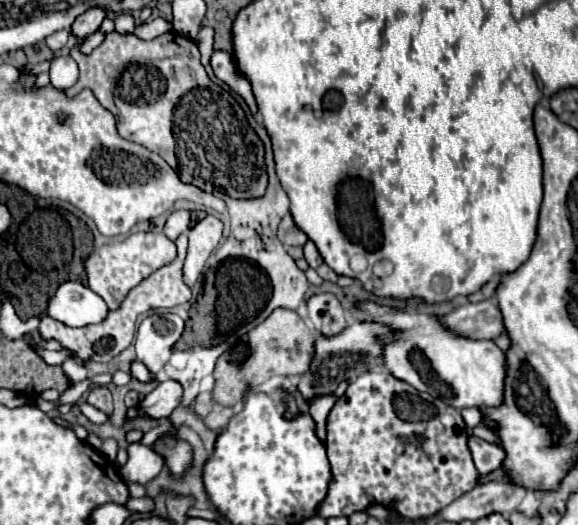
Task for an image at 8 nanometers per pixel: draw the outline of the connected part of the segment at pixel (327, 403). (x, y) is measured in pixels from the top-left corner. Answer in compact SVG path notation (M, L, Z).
M316 396L308 403L309 414L316 424L316 434L320 442L326 442L326 416L334 406L334 396Z

